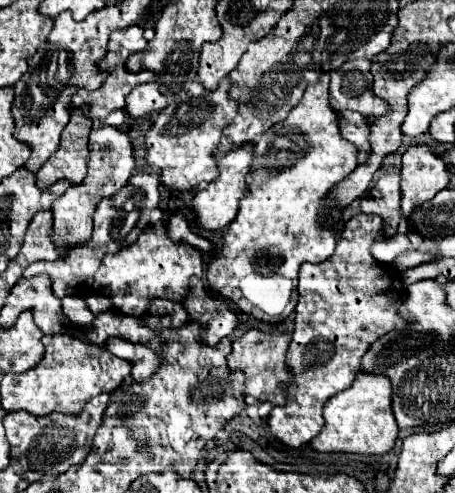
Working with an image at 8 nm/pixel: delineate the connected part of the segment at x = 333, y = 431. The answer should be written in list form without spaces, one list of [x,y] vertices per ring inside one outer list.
[[[359,373],[353,385],[337,395],[333,395],[323,407],[325,427],[311,441],[315,451],[345,451],[345,453],[365,453],[365,455],[383,455],[393,449],[399,425],[393,417],[391,401],[391,379],[387,375]]]

